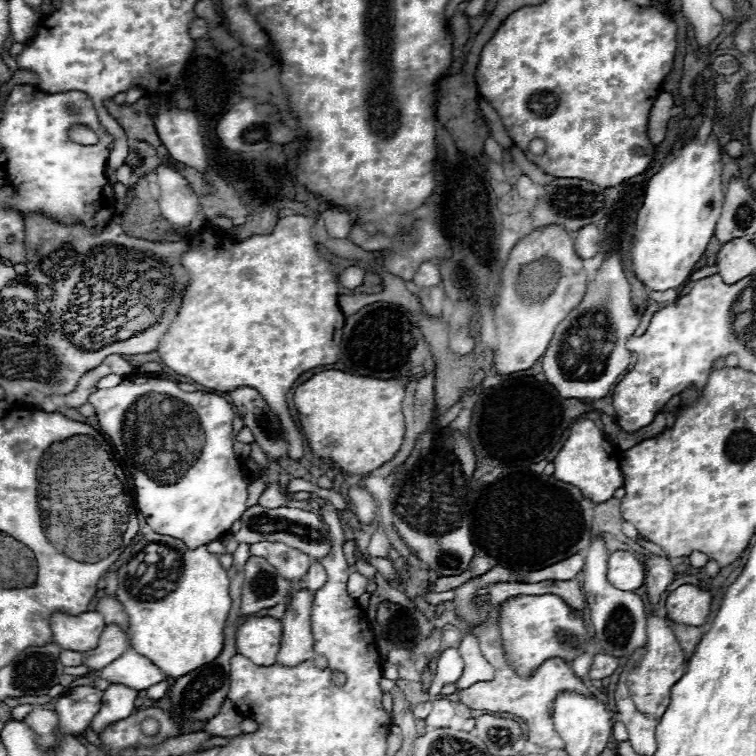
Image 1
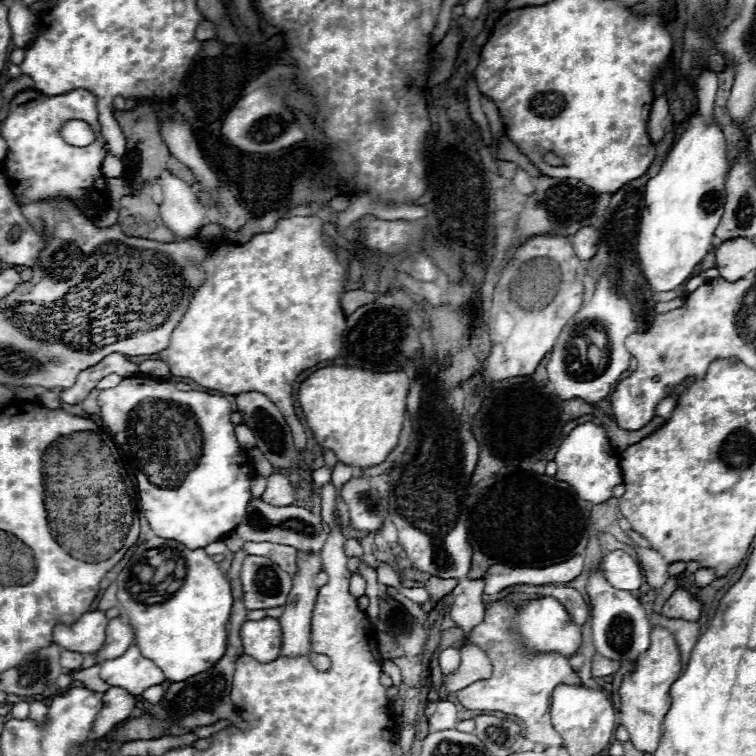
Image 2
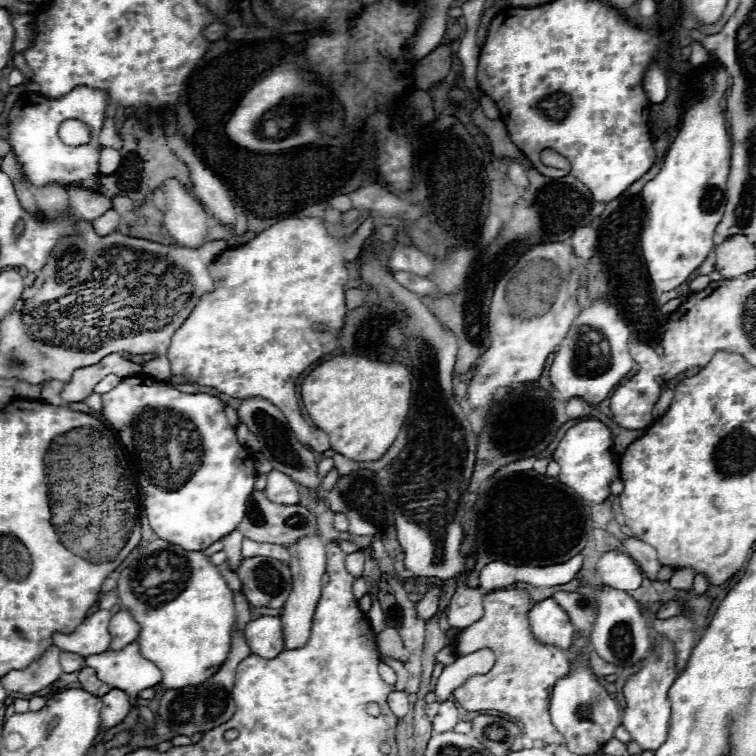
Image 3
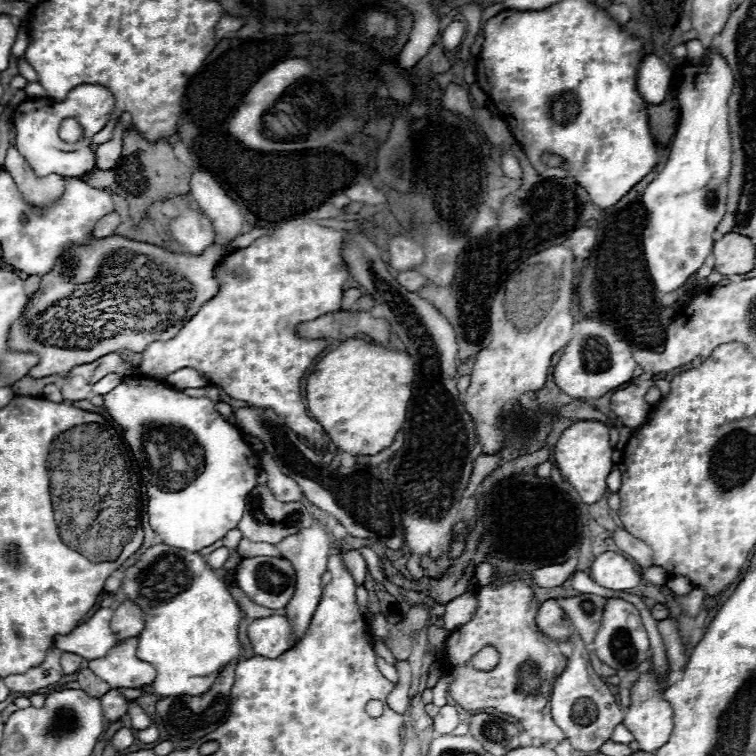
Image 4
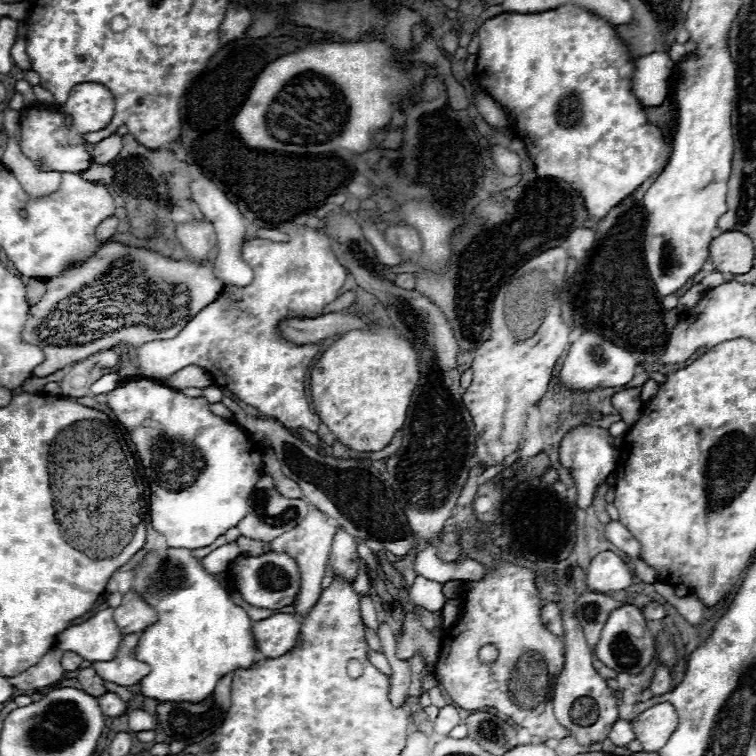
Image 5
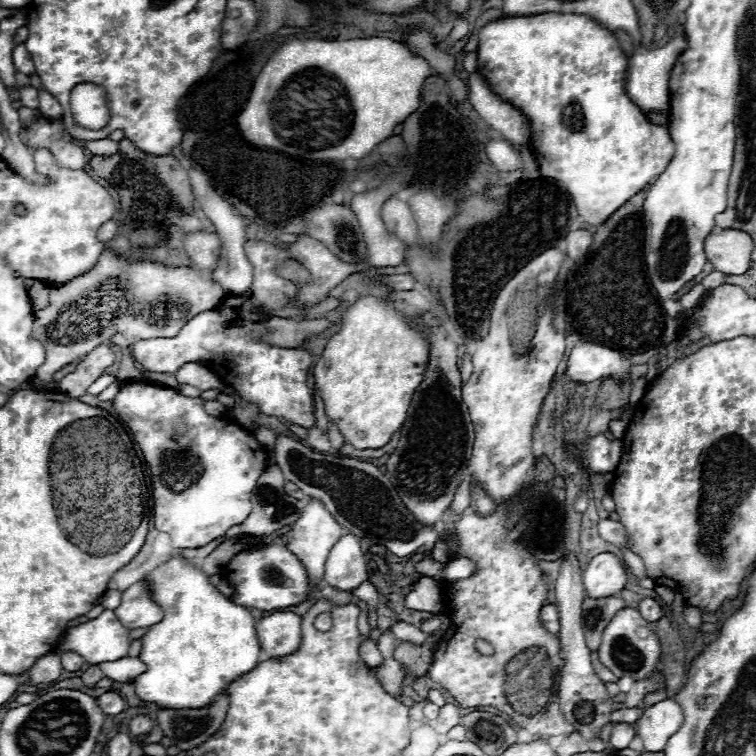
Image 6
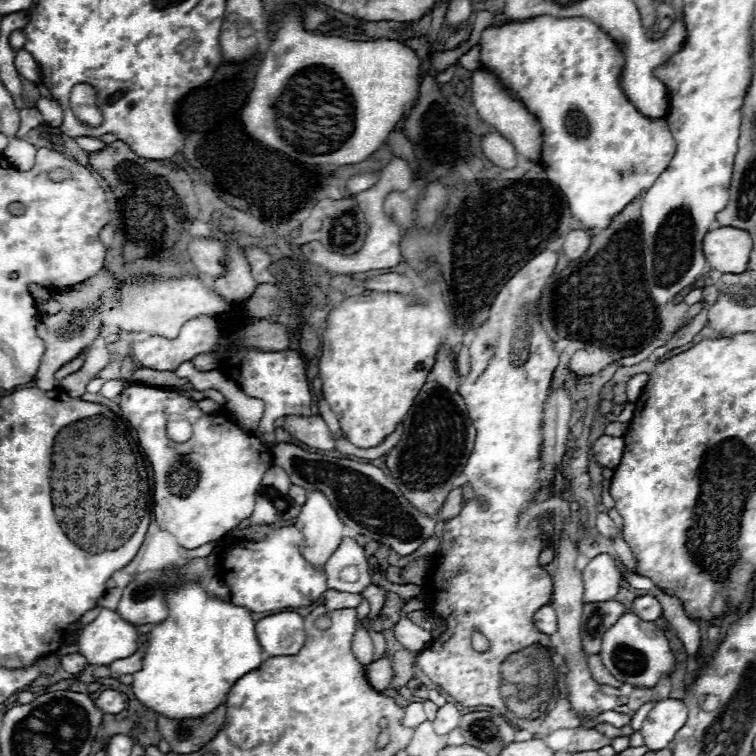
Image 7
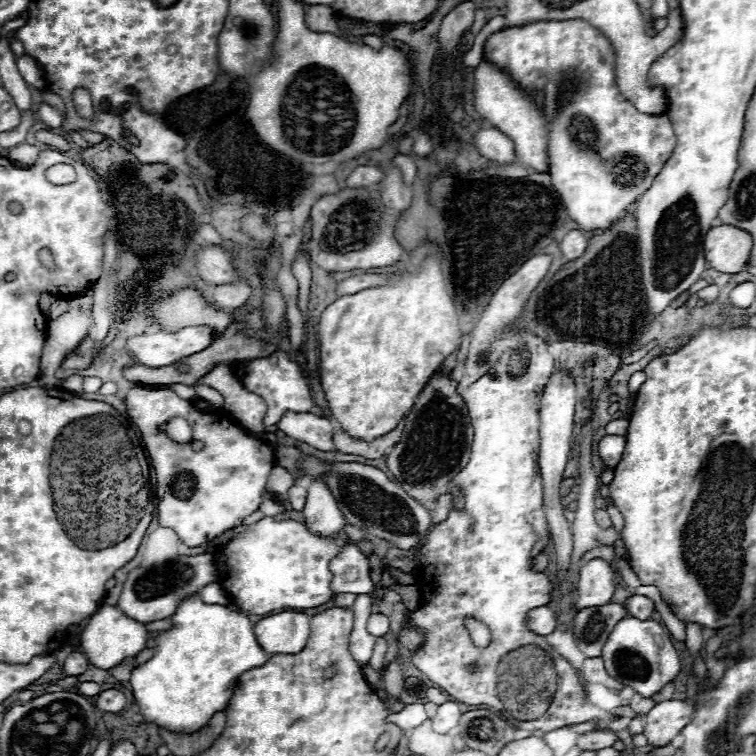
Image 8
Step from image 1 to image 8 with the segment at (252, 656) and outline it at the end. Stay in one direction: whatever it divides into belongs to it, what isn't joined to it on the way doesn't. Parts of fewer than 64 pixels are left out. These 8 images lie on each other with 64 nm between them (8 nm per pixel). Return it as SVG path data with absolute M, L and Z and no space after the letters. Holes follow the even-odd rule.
M280 612L266 616L254 624L258 644L274 654L296 654L306 646L310 636L308 616L302 612Z

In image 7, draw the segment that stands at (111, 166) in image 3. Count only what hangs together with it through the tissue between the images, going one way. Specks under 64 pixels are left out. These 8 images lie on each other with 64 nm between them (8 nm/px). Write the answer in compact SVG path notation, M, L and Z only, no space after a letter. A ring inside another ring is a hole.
M76 138L76 142L86 152L94 152L94 150L104 150L106 148L106 142L102 142L98 138Z

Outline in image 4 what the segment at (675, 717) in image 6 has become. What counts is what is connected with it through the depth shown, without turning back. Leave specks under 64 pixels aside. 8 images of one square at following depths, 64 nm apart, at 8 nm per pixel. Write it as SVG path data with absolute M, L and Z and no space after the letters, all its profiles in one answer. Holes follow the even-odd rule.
M646 672L640 674L638 680L632 684L630 688L630 706L624 718L624 726L634 734L636 742L640 744L640 748L644 752L656 752L660 746L664 746L672 734L674 728L674 712L670 708L670 704L662 698L664 690L666 690L668 682L662 682L656 672Z

